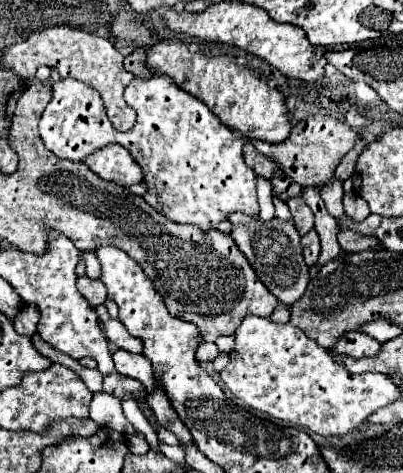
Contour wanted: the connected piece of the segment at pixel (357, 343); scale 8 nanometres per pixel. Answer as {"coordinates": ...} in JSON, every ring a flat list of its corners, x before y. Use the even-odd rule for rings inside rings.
{"coordinates":[[352,331,352,333,344,335,334,347,334,351,348,355,348,357,356,357,356,359,376,355,378,349,380,349,380,343,376,339,372,339,370,335,360,333,360,331]]}

